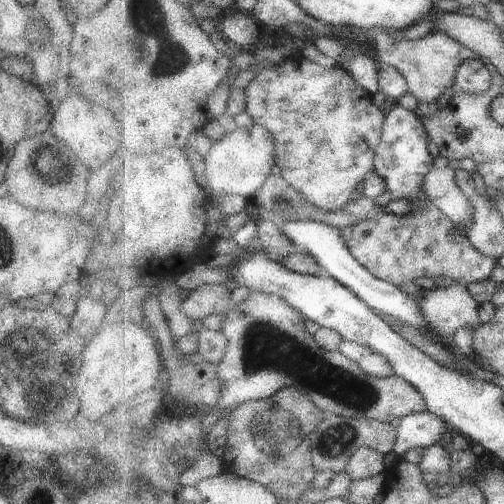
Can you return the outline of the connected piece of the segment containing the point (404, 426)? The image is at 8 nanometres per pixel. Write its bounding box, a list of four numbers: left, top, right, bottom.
[395,413,452,455]

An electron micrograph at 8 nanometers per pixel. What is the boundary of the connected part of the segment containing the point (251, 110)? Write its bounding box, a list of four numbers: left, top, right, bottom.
[246,56,387,212]

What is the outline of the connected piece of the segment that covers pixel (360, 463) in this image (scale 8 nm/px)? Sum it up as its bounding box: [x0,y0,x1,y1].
[346,447,388,480]

